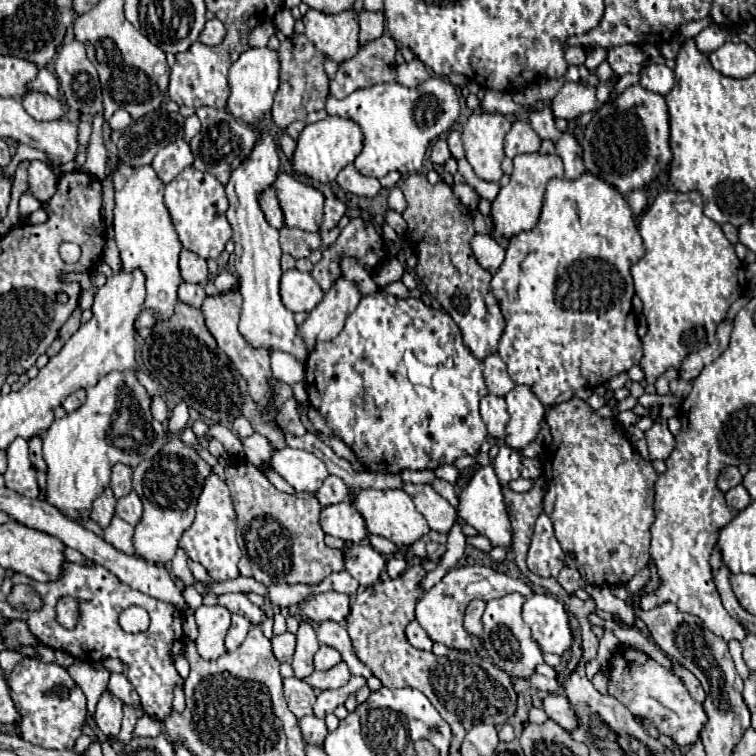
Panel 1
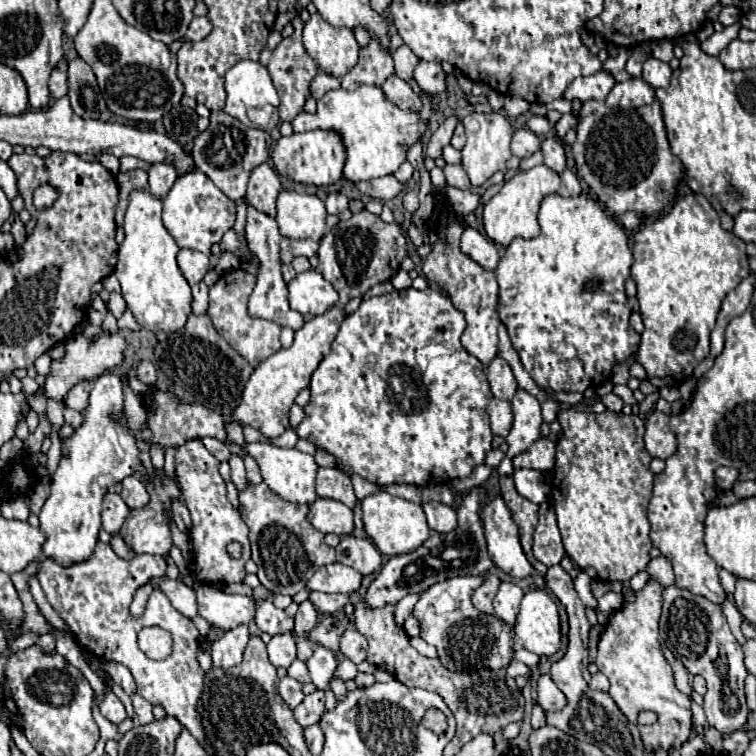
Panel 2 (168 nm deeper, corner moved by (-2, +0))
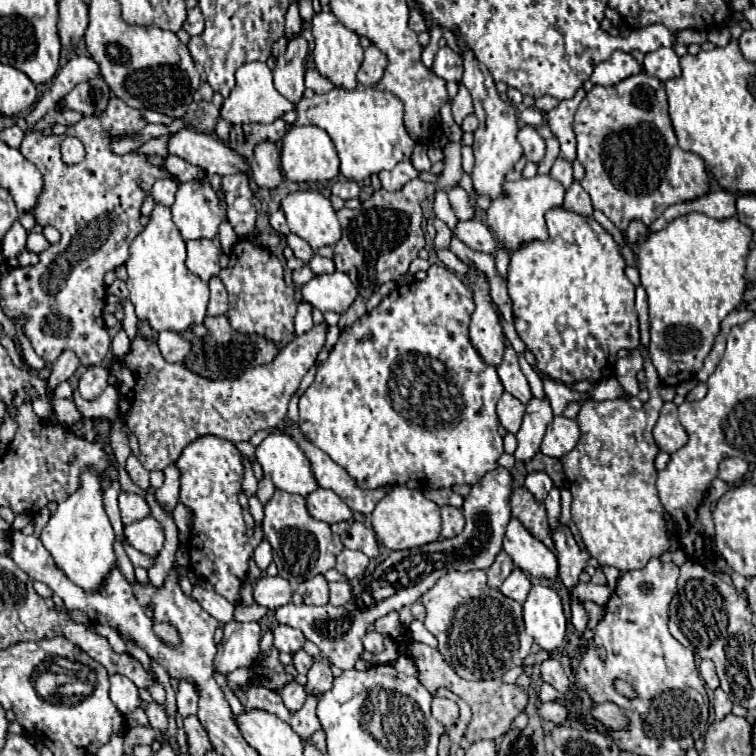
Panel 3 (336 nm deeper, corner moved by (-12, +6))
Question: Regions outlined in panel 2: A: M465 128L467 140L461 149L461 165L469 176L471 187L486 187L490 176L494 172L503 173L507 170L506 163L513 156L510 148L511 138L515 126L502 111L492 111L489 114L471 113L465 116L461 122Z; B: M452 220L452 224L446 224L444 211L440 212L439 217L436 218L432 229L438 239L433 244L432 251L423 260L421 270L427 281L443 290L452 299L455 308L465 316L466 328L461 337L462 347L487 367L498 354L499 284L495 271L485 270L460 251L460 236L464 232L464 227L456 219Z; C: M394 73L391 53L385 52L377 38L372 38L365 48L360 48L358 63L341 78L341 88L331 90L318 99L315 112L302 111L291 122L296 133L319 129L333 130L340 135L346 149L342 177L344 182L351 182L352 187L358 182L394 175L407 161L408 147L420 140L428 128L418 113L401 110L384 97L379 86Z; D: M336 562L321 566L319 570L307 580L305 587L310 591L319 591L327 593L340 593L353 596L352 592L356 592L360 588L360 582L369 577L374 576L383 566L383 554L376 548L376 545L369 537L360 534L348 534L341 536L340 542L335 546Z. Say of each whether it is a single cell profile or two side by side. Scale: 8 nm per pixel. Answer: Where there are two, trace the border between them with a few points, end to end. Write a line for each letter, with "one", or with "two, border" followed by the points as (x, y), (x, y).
A: one
B: one
C: two, border (341, 87), (350, 90), (363, 84), (372, 84), (378, 87)
D: two, border (337, 561), (353, 567), (364, 579)

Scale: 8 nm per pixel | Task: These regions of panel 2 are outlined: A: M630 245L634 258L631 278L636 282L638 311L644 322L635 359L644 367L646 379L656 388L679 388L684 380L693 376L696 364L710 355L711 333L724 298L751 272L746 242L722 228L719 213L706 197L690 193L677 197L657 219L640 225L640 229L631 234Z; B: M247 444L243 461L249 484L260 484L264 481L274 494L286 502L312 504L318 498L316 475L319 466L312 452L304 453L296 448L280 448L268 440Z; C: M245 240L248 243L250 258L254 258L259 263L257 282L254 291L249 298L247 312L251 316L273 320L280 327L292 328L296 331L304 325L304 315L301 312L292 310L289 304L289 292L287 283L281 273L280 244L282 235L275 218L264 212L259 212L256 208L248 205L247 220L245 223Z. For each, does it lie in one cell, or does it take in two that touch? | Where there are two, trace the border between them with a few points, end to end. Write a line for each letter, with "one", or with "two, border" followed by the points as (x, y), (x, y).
A: one
B: two, border (246, 455), (249, 455), (255, 461), (263, 480)
C: one

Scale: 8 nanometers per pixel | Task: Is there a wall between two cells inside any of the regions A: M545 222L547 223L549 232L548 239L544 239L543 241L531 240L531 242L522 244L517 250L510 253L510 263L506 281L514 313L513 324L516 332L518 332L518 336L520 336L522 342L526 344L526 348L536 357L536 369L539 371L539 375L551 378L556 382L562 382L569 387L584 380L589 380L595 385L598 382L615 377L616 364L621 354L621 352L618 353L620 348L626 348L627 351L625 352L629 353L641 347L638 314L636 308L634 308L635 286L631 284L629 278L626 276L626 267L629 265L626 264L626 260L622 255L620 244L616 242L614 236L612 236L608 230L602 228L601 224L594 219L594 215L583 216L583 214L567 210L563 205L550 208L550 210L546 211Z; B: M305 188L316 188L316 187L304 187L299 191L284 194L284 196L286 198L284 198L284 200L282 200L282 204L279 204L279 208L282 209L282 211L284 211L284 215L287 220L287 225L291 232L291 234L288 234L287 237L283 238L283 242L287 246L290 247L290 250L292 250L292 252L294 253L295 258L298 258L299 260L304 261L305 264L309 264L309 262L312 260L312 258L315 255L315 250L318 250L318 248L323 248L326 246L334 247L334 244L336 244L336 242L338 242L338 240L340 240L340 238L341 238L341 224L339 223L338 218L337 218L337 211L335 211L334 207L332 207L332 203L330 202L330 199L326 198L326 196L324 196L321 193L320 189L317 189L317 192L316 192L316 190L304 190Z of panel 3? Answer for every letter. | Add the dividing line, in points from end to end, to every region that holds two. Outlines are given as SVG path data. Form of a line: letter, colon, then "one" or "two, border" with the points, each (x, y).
A: one
B: two, border (291, 233), (299, 235), (314, 250)

